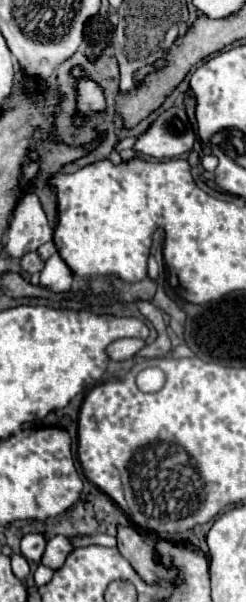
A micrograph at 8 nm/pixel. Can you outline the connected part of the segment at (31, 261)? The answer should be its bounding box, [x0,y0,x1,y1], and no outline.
[22,252,44,274]

